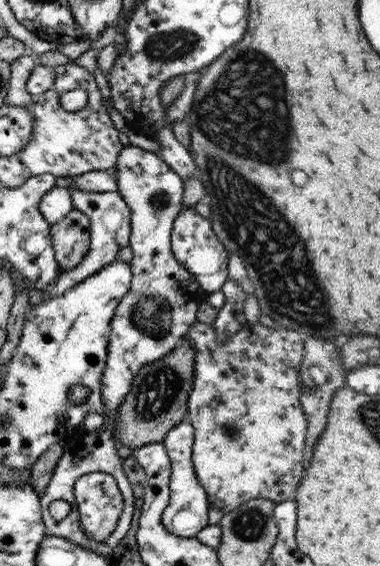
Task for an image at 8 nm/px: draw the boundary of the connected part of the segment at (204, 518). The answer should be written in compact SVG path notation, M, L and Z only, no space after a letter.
M181 421L167 433L162 444L166 447L171 462L170 502L162 513L162 524L169 533L183 539L195 538L204 527L208 526L208 511L211 506L205 488L197 479L192 462L192 445L194 444L194 427L191 423Z

